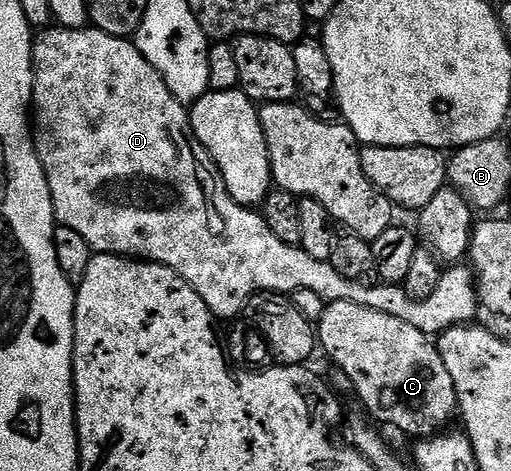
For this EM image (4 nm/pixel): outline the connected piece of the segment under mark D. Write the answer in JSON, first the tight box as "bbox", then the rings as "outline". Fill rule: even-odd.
{"bbox":[31,26,479,338],"outline":[[[53,26],[42,31],[33,42],[31,131],[39,162],[43,162],[47,174],[47,186],[51,186],[58,225],[75,230],[75,234],[92,246],[94,253],[136,258],[175,270],[207,302],[214,317],[222,316],[225,320],[240,317],[246,302],[257,292],[291,294],[300,288],[315,290],[326,302],[346,300],[391,314],[430,338],[459,324],[470,323],[479,312],[472,267],[453,266],[442,271],[435,294],[416,301],[407,295],[404,287],[377,282],[374,288],[368,288],[361,280],[343,278],[328,260],[311,258],[301,247],[279,242],[260,211],[244,208],[227,194],[215,162],[193,137],[186,105],[169,93],[159,70],[143,58],[132,39],[109,36],[92,26]]]}

